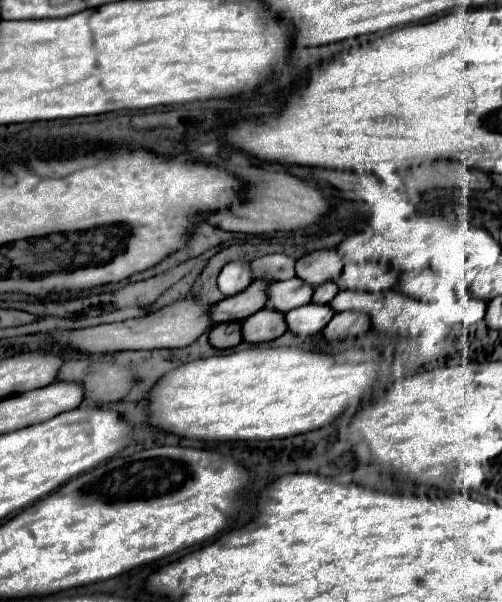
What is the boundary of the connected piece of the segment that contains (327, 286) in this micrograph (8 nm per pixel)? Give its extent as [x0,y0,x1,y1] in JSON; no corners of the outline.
[312,280,340,304]

